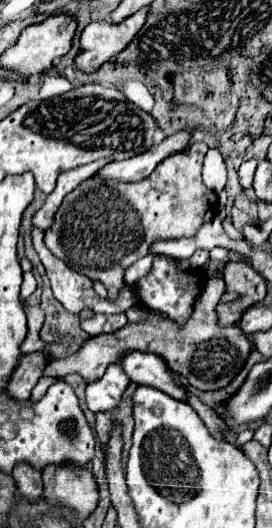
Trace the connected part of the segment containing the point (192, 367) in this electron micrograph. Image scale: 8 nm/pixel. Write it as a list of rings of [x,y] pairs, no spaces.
[[[221,277],[209,279],[209,283],[205,285],[205,291],[201,293],[201,299],[197,299],[197,311],[193,311],[193,319],[189,319],[189,327],[173,327],[173,323],[169,323],[167,319],[159,319],[157,315],[149,315],[145,321],[127,323],[123,329],[119,329],[111,335],[91,337],[71,357],[57,359],[55,363],[49,363],[43,369],[43,375],[63,379],[71,373],[77,373],[89,383],[93,379],[99,379],[109,365],[119,363],[131,351],[141,351],[141,353],[161,355],[161,359],[167,363],[167,367],[173,373],[181,375],[187,385],[191,385],[199,391],[223,389],[243,369],[243,365],[253,349],[251,337],[247,337],[239,325],[229,325],[229,327],[219,325],[215,307],[217,307],[224,292],[225,283]]]

